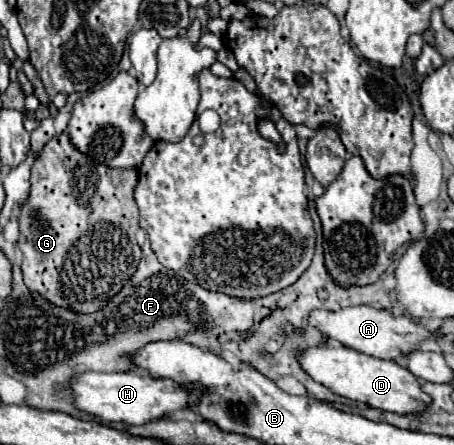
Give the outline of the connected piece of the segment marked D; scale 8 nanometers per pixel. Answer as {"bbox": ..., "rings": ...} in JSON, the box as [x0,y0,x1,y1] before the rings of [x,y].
{"bbox":[296,342,430,414],"rings":[[[330,342],[300,350],[296,360],[314,382],[324,384],[338,396],[368,404],[372,408],[388,410],[394,414],[416,414],[430,404],[430,396],[422,392],[420,382],[414,378],[414,374],[408,374],[404,366],[392,360],[380,360],[352,348],[332,346]]]}

